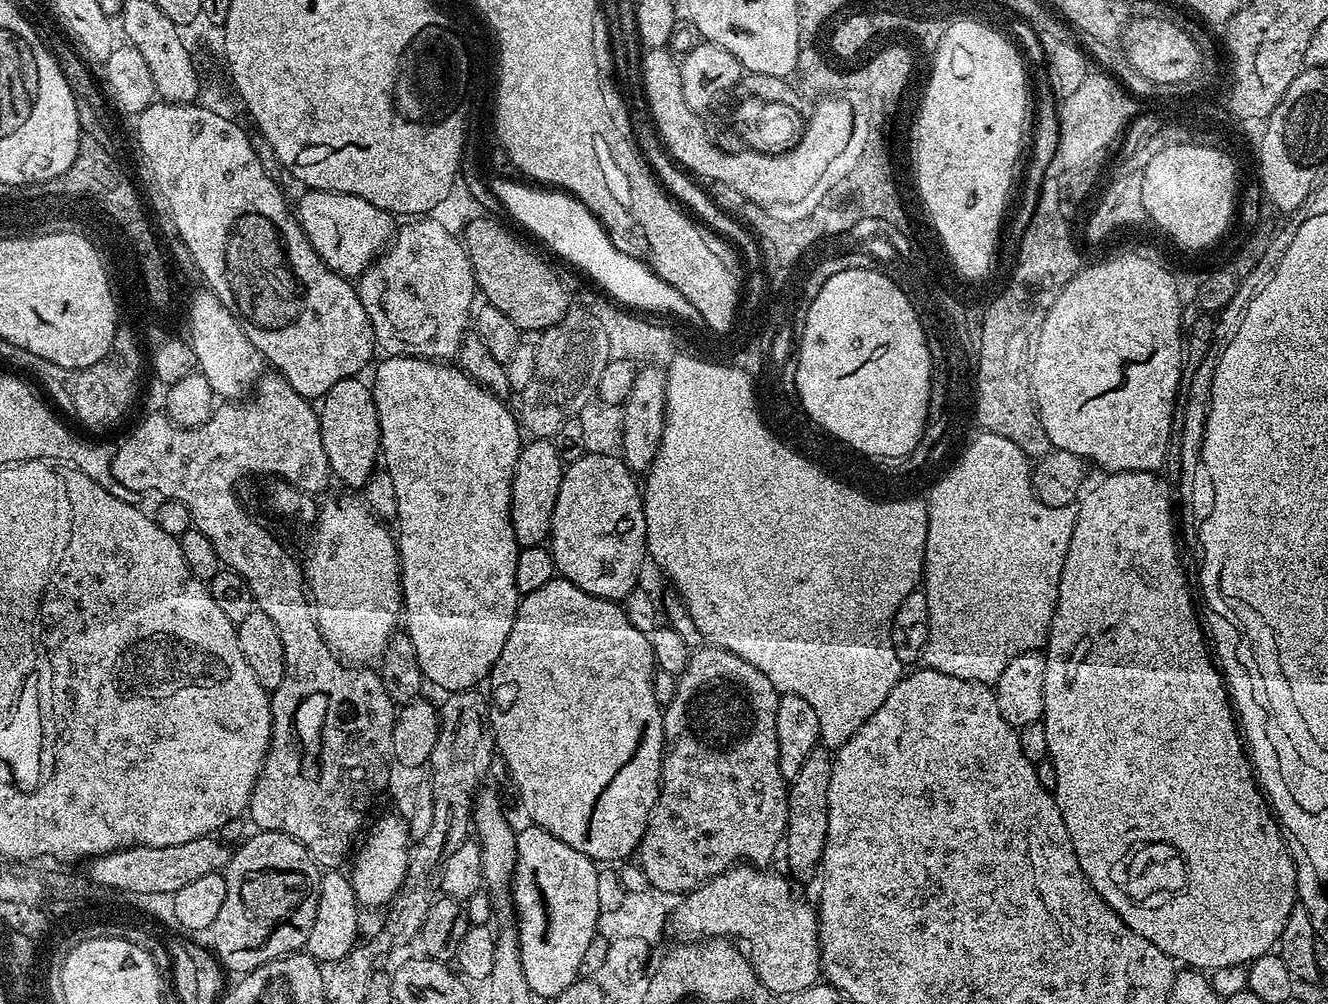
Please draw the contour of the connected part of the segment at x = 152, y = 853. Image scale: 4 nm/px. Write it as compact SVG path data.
M212 836L190 838L190 842L178 842L178 846L151 848L140 844L137 848L119 848L117 852L108 852L100 864L93 866L92 876L95 880L104 880L104 884L117 884L119 888L157 890L162 898L168 898L205 874L227 868L229 855L229 845Z

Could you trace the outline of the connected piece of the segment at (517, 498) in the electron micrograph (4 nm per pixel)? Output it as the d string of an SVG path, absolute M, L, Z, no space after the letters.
M530 440L521 447L512 475L510 518L514 538L521 548L541 546L552 535L554 502L558 502L558 486L562 486L565 465L560 464L560 452L551 440Z

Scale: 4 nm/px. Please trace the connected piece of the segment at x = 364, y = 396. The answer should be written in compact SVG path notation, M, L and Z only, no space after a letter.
M349 378L339 380L322 398L319 405L322 446L326 450L328 471L344 484L356 490L363 489L373 471L378 468L381 459L380 423L378 410L372 397L372 389L363 379Z

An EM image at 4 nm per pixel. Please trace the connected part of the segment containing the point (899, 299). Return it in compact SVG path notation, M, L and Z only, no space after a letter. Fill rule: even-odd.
M841 267L836 275L836 280L828 283L828 288L822 289L820 297L814 298L812 313L806 314L806 326L803 327L803 345L798 346L798 391L804 396L804 405L808 412L828 424L832 434L841 432L845 440L852 440L856 448L868 448L869 450L898 450L908 452L912 444L916 444L916 436L920 436L920 420L924 420L925 396L928 396L928 352L924 352L924 343L927 340L923 334L923 328L919 324L918 314L910 304L909 298L900 289L897 281L872 268L847 268Z

